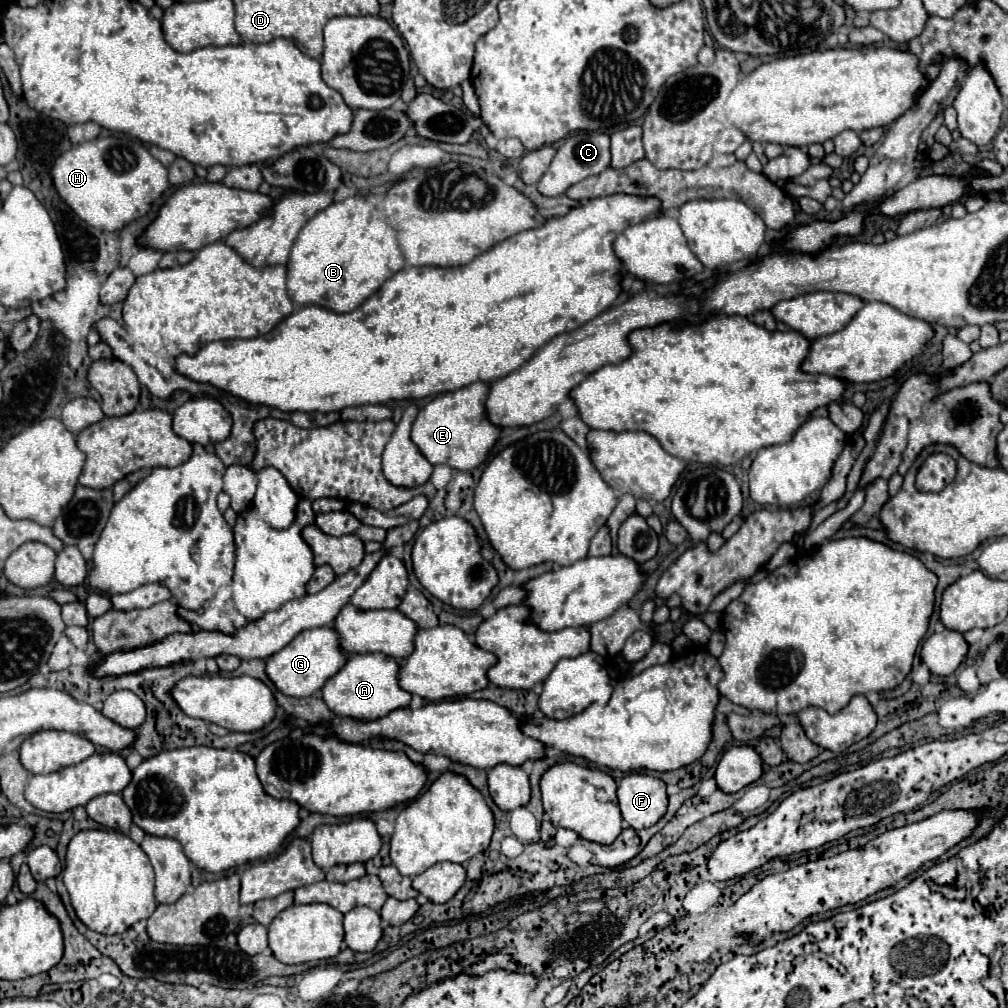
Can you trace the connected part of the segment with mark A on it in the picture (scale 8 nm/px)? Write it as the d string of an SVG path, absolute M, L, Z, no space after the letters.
M348 654L346 664L324 682L322 700L338 716L356 720L376 720L386 716L390 710L410 704L410 694L404 692L398 682L398 662L384 654Z

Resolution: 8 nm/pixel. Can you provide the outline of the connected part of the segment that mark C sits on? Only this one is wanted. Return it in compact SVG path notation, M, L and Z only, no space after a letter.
M576 132L562 142L552 164L548 166L544 176L536 182L536 188L544 196L558 196L558 194L564 194L568 186L588 176L600 174L608 166L610 166L610 136L604 132Z

